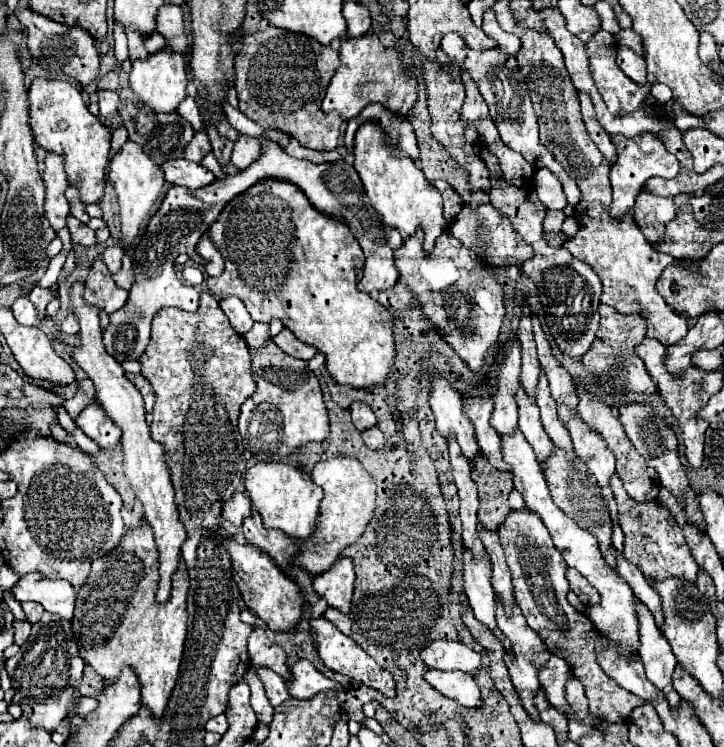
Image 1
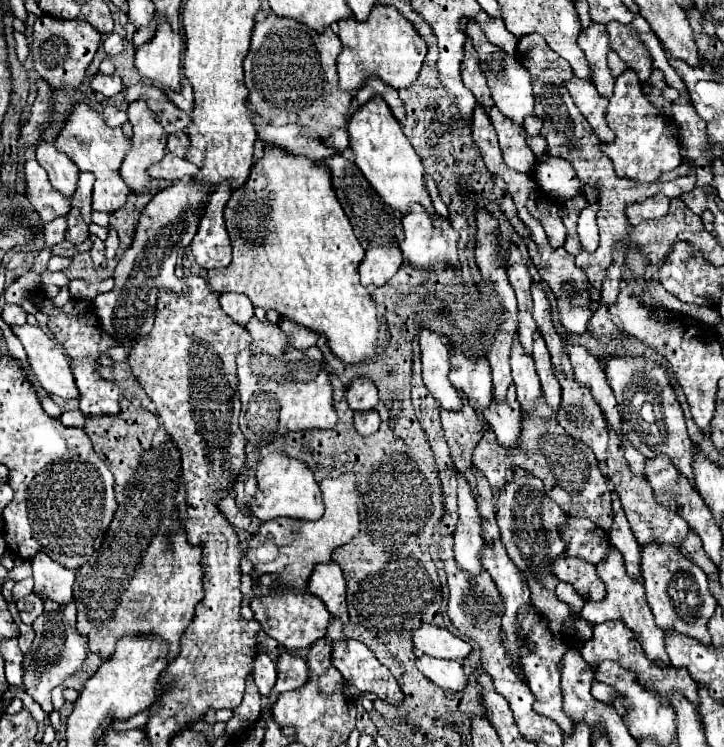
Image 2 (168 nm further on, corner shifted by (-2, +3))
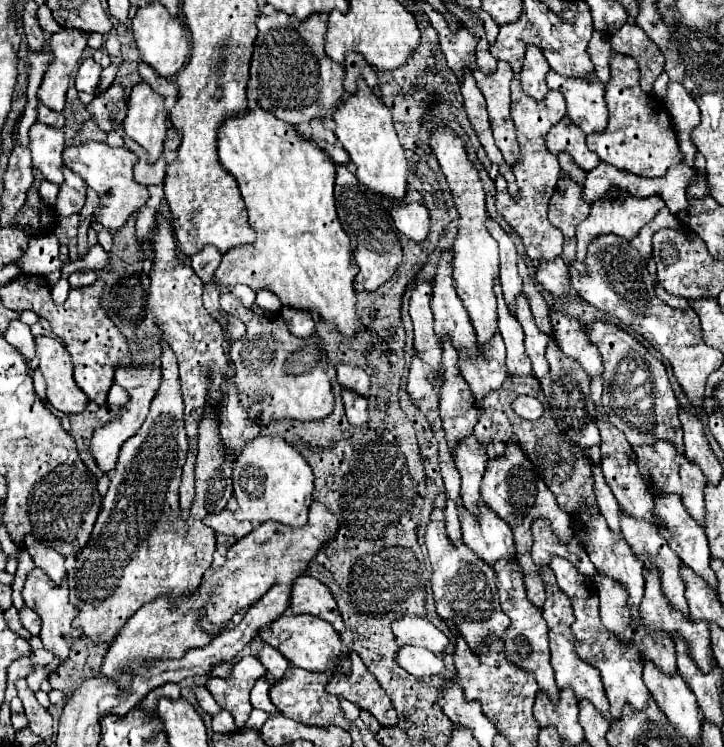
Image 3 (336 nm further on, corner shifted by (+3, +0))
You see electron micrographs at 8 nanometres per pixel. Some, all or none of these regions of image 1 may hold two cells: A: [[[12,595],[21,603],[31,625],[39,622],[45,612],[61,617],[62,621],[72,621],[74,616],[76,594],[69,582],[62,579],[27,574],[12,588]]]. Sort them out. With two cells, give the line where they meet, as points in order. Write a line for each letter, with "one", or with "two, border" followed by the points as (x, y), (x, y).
A: two, border (21, 603), (24, 600), (36, 601), (45, 611)

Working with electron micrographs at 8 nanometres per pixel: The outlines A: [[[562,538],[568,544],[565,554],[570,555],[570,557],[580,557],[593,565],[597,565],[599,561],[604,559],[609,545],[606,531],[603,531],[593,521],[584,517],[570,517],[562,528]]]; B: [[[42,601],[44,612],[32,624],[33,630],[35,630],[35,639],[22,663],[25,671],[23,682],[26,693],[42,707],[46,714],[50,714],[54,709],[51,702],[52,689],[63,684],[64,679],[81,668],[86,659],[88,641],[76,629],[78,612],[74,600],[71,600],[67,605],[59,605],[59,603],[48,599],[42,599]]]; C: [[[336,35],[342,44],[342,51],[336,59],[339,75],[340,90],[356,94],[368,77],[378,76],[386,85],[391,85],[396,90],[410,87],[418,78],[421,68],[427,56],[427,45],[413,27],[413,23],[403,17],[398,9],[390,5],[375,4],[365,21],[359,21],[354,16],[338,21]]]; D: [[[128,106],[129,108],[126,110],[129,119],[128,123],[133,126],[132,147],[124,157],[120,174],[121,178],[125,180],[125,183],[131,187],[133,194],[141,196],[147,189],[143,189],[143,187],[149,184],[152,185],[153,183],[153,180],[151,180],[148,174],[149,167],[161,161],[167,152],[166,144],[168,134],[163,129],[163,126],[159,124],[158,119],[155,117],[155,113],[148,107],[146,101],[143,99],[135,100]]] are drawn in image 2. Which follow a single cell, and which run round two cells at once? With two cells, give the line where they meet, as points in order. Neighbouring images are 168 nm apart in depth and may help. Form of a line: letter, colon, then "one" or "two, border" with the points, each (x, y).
A: one
B: one
C: one
D: one

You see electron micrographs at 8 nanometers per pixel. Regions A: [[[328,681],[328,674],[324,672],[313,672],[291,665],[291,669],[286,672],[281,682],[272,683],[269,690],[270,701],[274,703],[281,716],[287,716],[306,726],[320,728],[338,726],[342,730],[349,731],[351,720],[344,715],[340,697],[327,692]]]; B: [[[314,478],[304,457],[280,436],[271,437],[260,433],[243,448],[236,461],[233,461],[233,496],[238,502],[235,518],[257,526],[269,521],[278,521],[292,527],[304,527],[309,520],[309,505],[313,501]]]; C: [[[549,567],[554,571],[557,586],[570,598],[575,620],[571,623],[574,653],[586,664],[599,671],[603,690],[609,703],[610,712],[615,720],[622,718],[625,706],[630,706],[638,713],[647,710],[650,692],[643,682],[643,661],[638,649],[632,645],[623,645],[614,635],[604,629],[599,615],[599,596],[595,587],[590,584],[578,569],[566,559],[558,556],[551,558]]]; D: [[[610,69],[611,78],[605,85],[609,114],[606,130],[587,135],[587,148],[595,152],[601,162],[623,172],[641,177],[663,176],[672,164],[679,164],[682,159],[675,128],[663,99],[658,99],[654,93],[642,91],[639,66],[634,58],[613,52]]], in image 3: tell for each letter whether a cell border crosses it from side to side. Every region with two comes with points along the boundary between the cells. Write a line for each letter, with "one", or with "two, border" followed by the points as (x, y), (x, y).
A: one
B: one
C: one
D: one

